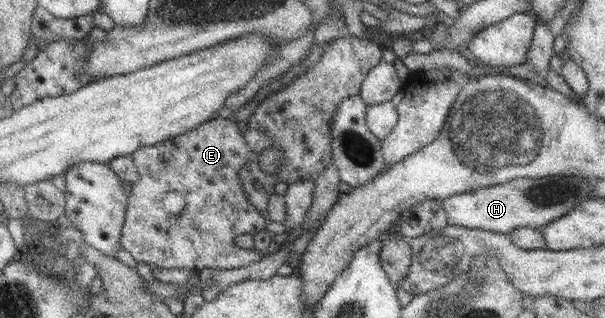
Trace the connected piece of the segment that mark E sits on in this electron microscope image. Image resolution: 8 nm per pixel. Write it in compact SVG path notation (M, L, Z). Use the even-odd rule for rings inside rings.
M222 117L208 120L207 122L201 123L197 128L190 130L189 132L181 133L179 136L164 140L163 142L154 144L153 146L146 146L138 148L133 154L131 154L134 162L134 166L139 172L139 179L132 184L132 191L128 196L128 203L126 208L126 217L124 225L121 231L120 246L126 250L135 261L141 261L149 263L154 268L186 268L200 270L202 268L214 268L216 270L231 270L233 268L243 268L249 264L259 262L264 258L264 254L257 249L243 249L239 248L235 244L237 236L241 236L241 233L257 233L261 232L261 229L267 228L267 215L257 212L257 209L250 205L248 196L245 196L243 189L241 188L239 181L239 172L245 168L245 164L249 164L258 158L258 155L249 150L249 146L243 138L242 127L238 126L235 121ZM168 192L178 192L184 196L186 200L185 210L177 216L170 215L165 210L164 198Z

